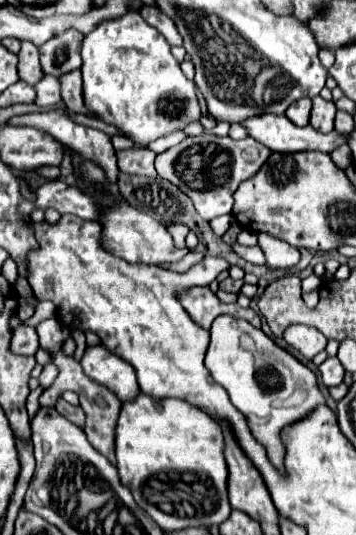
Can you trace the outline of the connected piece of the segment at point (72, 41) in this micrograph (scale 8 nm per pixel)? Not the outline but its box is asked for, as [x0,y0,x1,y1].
[39,32,85,76]

